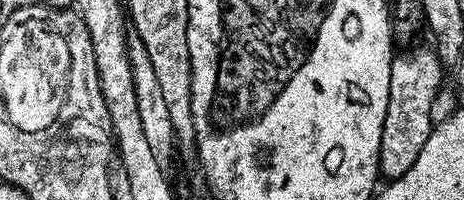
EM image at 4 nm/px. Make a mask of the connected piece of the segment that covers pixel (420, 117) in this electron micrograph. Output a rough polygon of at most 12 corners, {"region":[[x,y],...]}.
{"region":[[437,50],[395,54],[378,158],[383,180],[416,165],[436,126]]}

